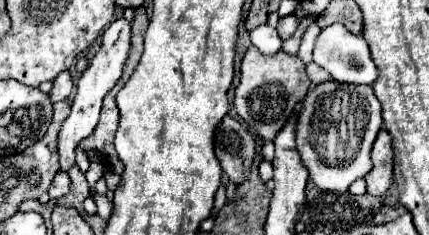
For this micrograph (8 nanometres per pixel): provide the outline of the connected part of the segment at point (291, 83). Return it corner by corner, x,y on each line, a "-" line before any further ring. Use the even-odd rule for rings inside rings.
250,46
242,58
240,84
234,92
234,108
238,116
258,132
258,136
264,140
274,140
288,118
294,114
308,88
310,80
306,76
304,62
298,56
288,56
282,50
274,56
264,56
254,46

